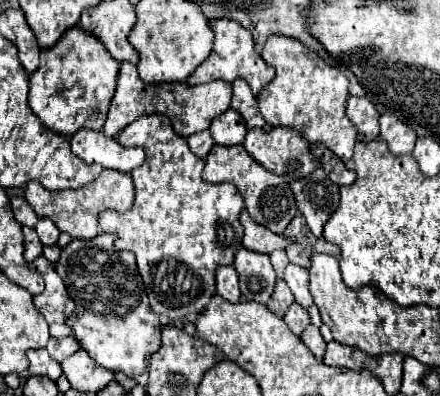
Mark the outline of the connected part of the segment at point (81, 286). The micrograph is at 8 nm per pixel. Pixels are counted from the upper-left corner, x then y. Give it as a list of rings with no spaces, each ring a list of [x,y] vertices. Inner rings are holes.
[[[101,233],[89,241],[71,239],[69,245],[61,249],[55,271],[77,305],[73,315],[67,319],[67,325],[73,329],[81,347],[91,355],[91,359],[95,359],[97,365],[121,371],[133,379],[139,377],[147,367],[147,359],[161,345],[163,321],[149,309],[149,299],[135,265],[135,255],[117,251],[113,235],[109,233]]]

